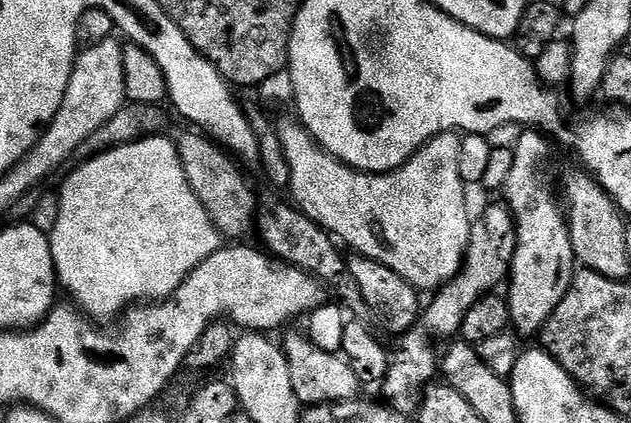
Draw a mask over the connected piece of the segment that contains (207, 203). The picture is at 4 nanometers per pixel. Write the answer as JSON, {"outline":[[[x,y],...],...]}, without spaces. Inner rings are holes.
{"outline":[[[185,130],[181,140],[176,141],[177,153],[183,162],[183,170],[187,174],[187,182],[191,190],[203,202],[211,222],[216,226],[222,237],[237,242],[240,236],[252,233],[255,228],[258,199],[253,198],[253,192],[245,181],[243,173],[237,169],[238,161],[220,144],[209,139],[197,130]],[[237,163],[237,164],[236,164]]]}

